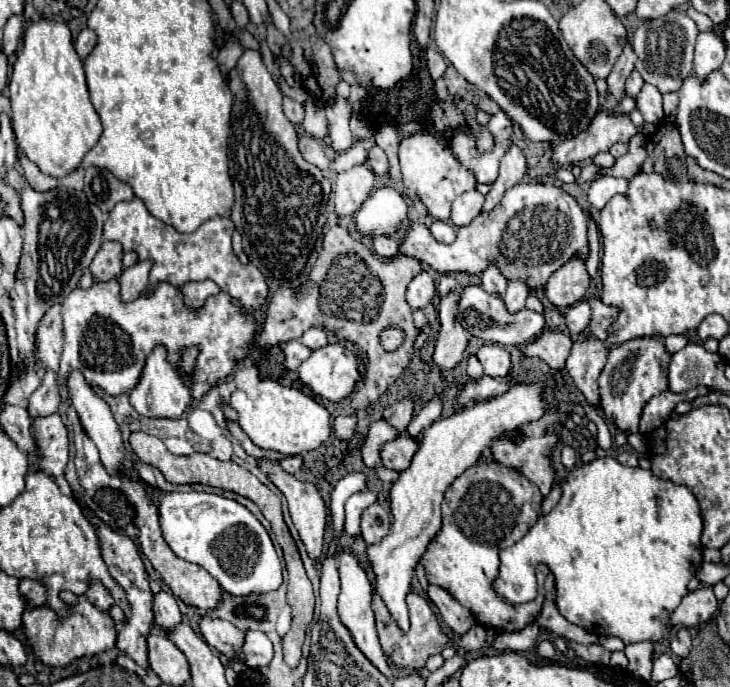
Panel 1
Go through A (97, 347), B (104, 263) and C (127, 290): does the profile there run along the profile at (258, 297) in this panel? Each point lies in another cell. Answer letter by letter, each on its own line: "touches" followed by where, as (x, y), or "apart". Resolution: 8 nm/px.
A: touches (235, 304)
B: touches (118, 243)
C: touches (149, 270)

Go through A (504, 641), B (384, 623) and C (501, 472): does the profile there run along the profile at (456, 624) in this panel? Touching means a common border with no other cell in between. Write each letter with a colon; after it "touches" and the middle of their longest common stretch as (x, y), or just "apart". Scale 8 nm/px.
A: apart
B: touches (434, 607)
C: touches (456, 600)

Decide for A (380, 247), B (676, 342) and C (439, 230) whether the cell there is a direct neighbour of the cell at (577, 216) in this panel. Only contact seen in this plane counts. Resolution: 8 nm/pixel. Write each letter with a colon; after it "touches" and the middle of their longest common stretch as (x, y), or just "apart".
A: touches (399, 245)
B: apart
C: touches (440, 241)

